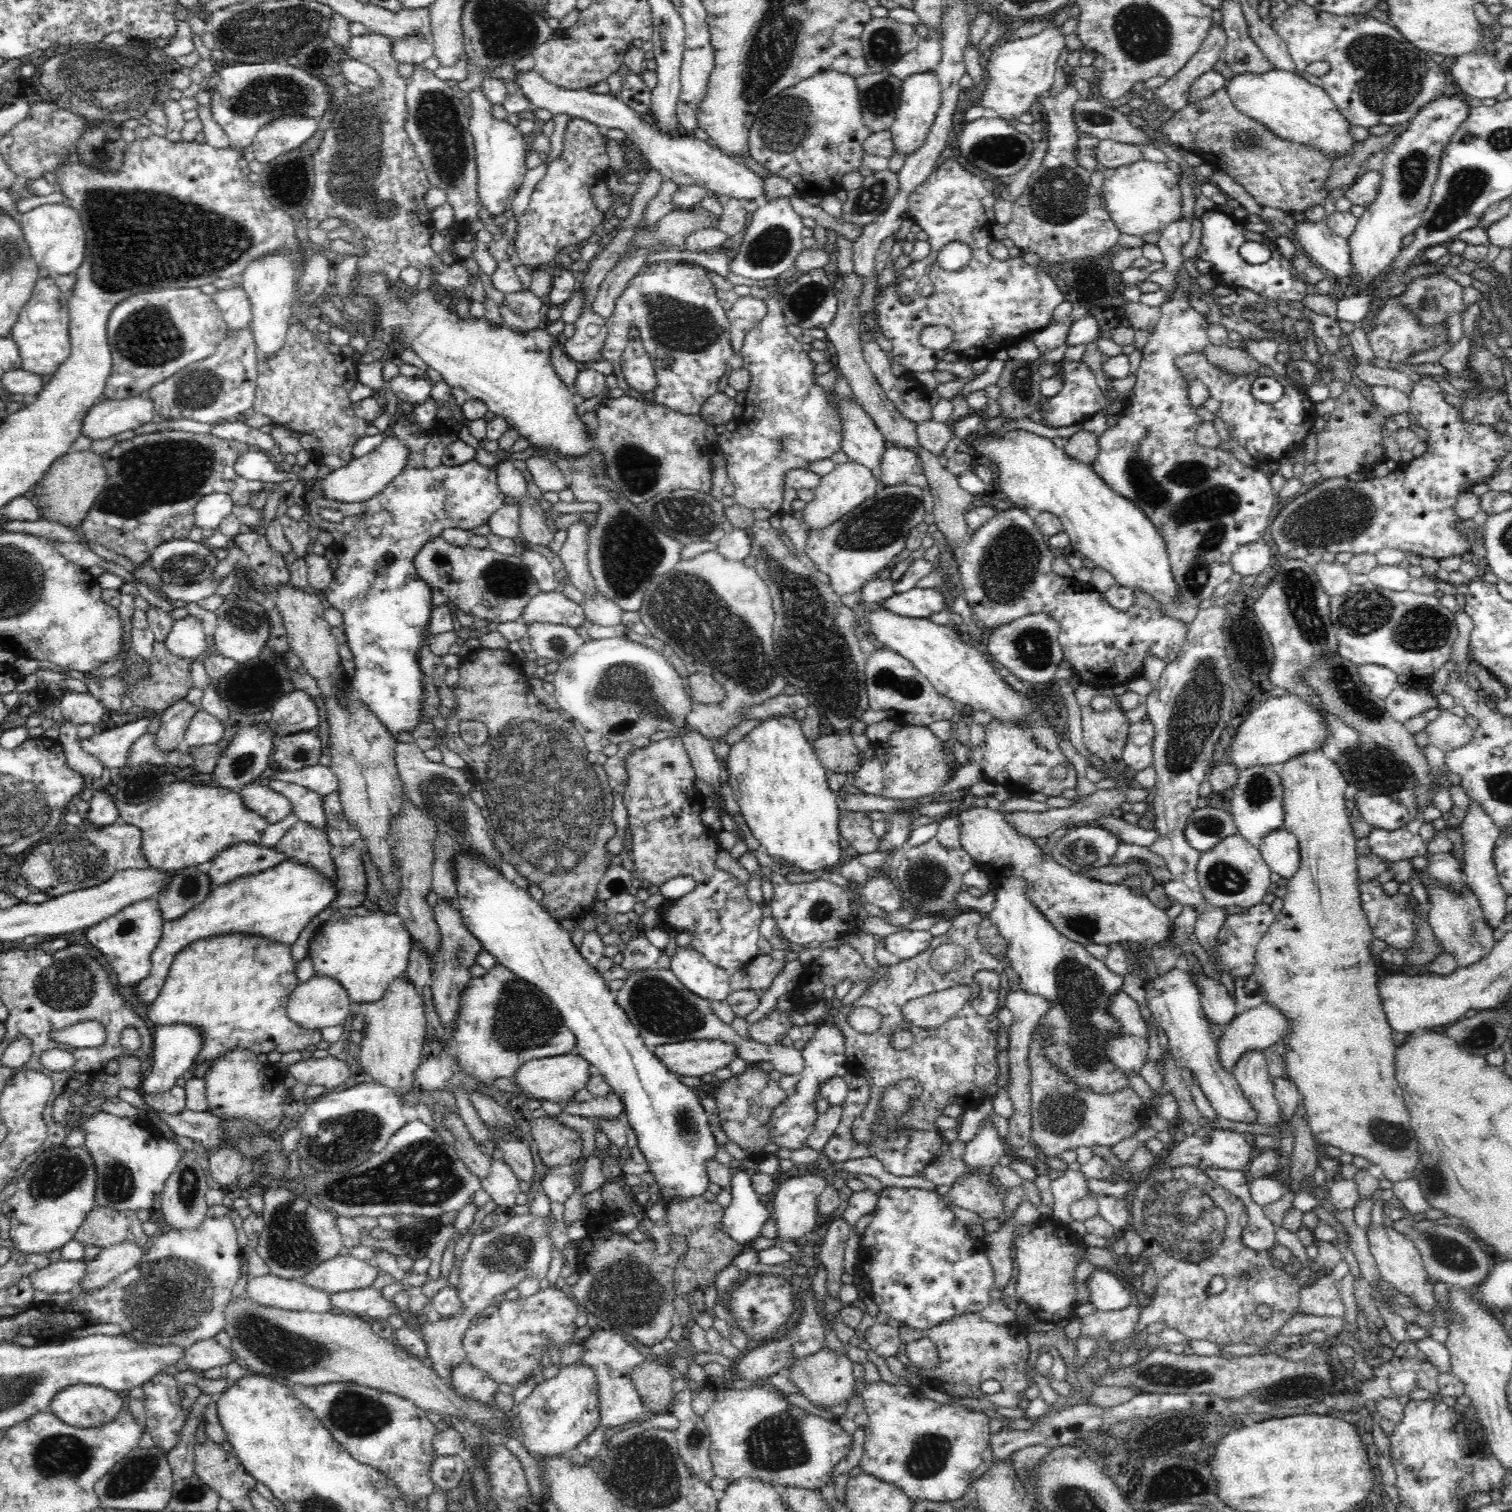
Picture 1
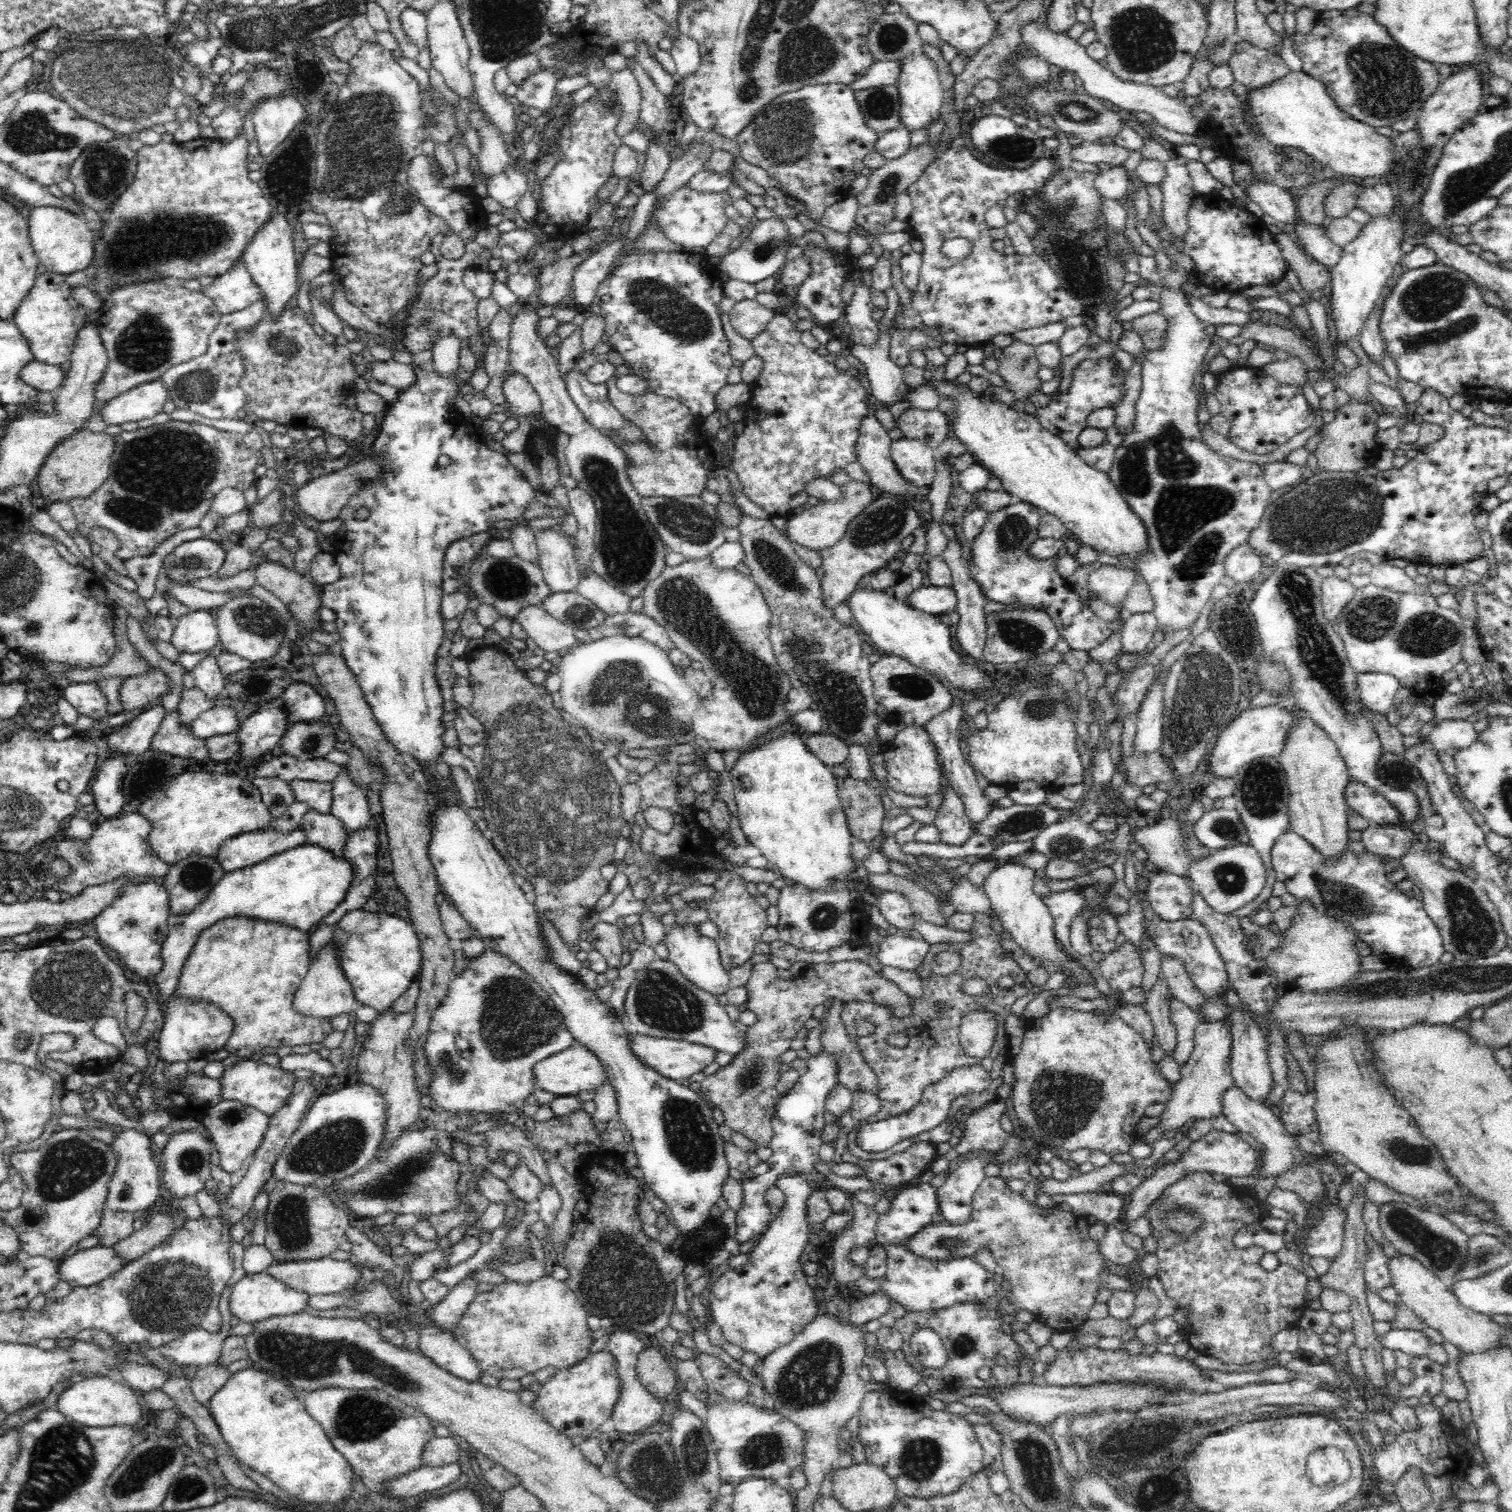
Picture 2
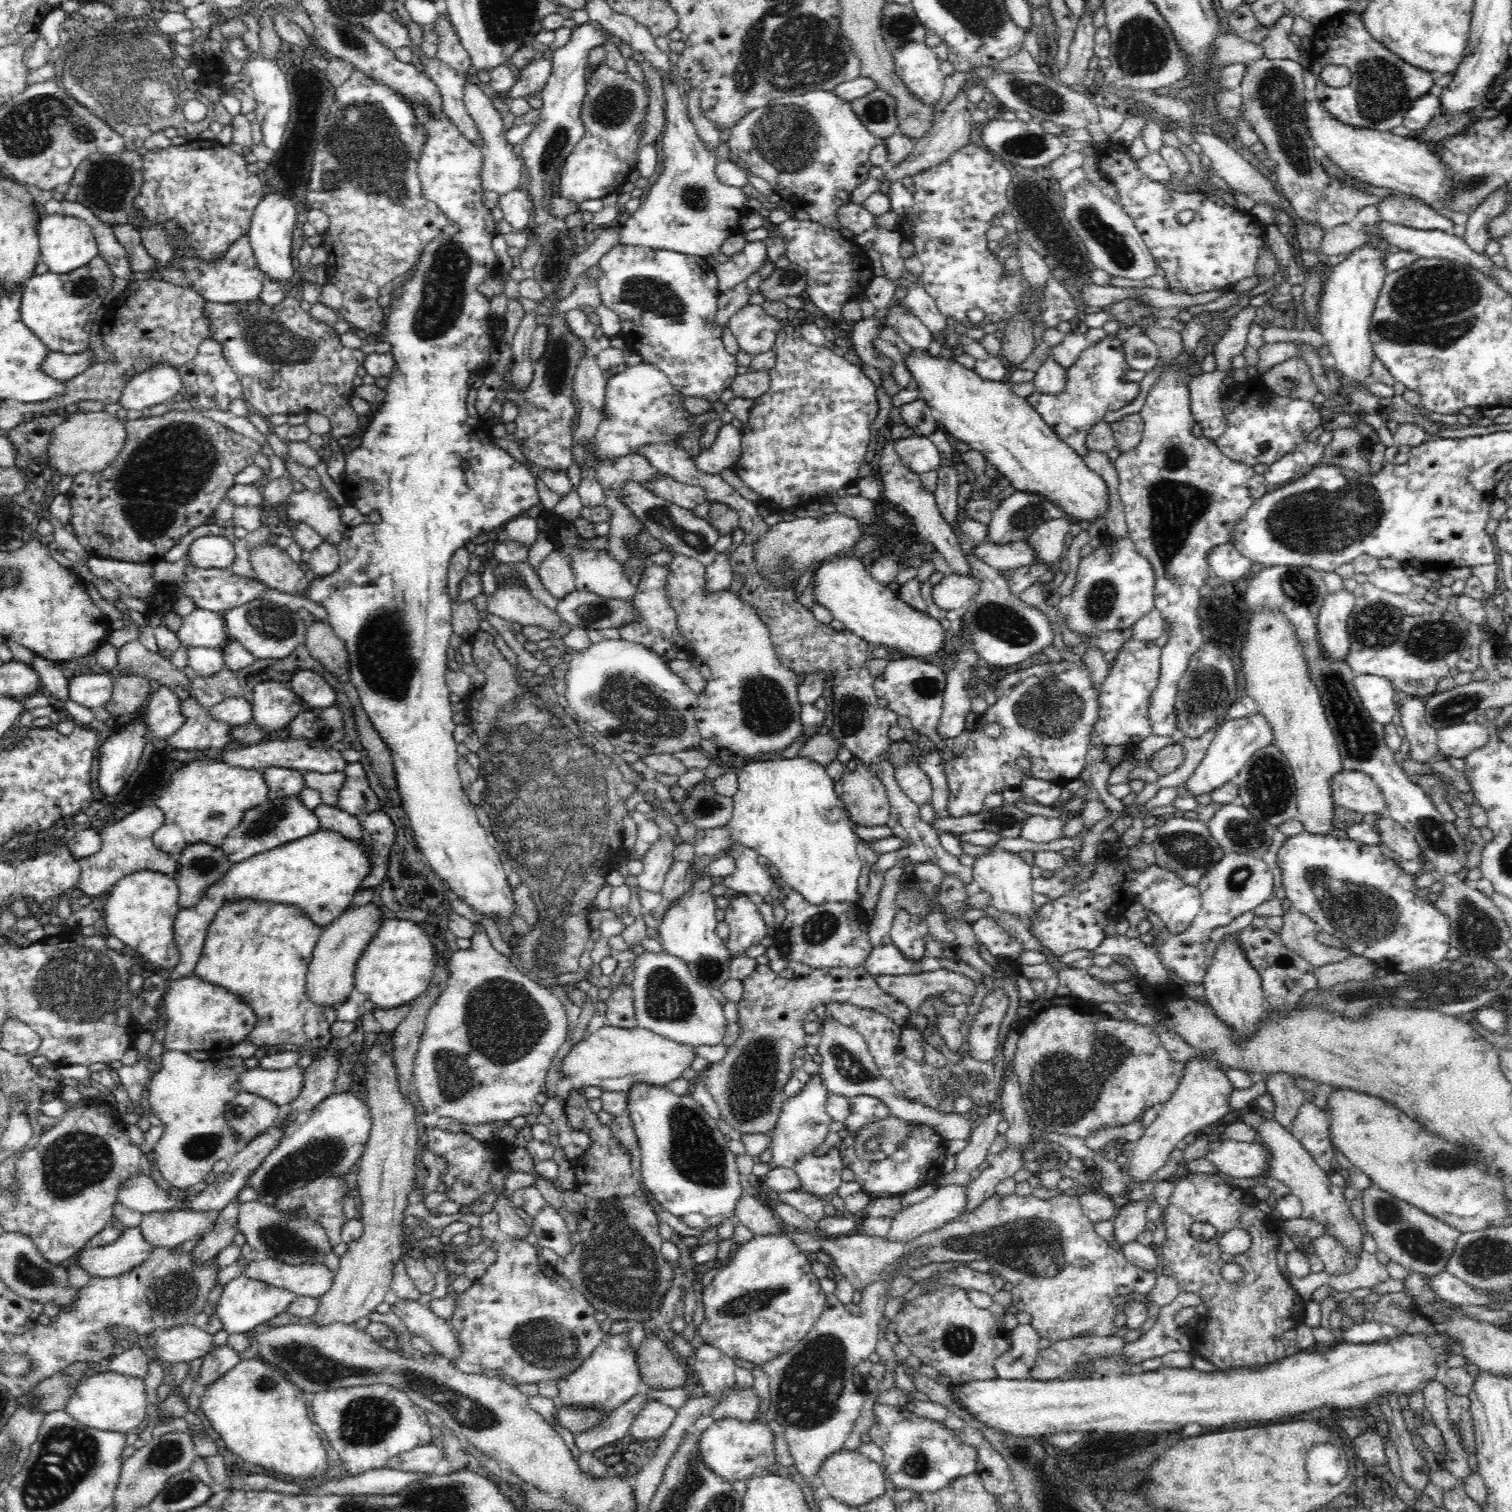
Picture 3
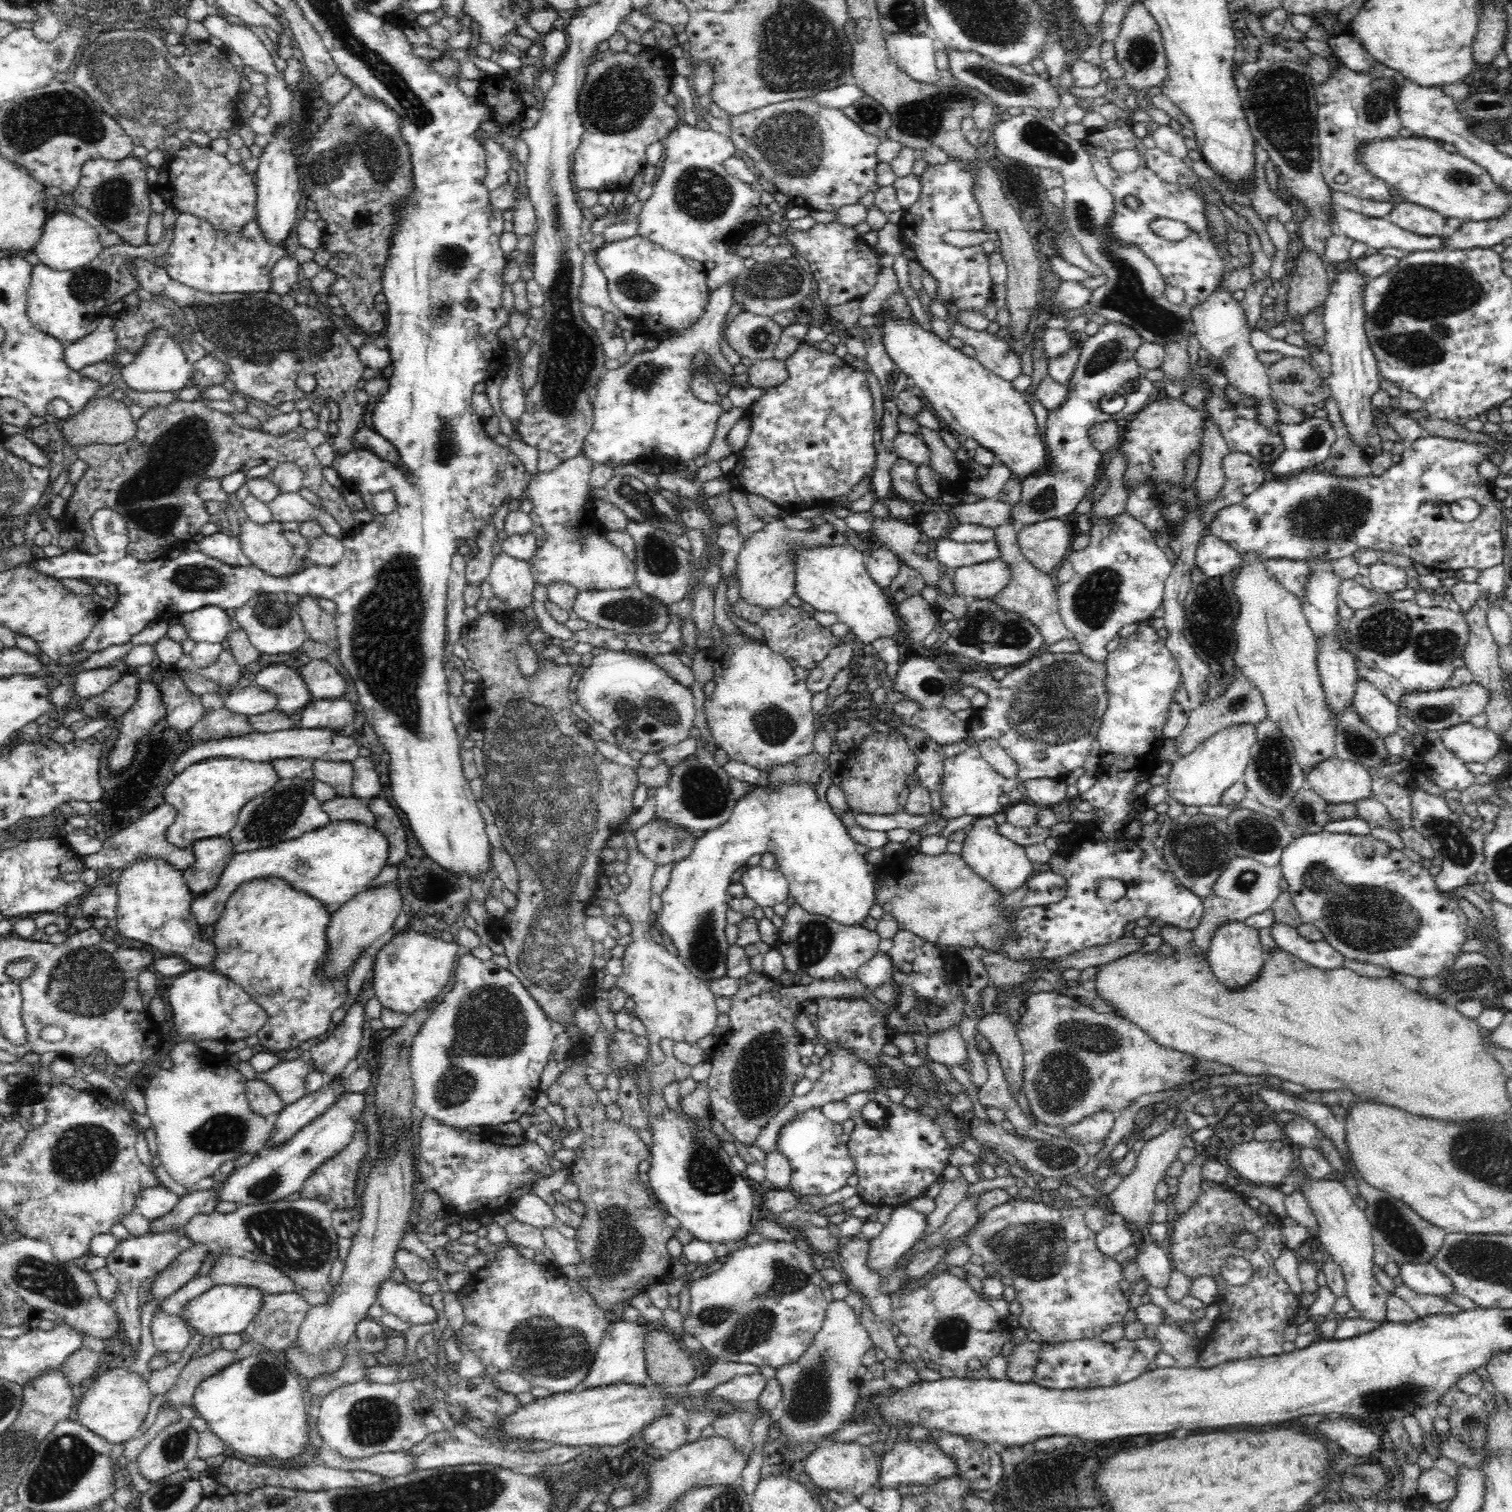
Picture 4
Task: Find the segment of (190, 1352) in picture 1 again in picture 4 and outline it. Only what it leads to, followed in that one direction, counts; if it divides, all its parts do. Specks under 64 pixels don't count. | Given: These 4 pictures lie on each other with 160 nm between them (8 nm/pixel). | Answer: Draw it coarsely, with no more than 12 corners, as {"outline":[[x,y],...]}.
{"outline":[[164,1314],[152,1318],[158,1352],[183,1352],[191,1340],[181,1318]]}

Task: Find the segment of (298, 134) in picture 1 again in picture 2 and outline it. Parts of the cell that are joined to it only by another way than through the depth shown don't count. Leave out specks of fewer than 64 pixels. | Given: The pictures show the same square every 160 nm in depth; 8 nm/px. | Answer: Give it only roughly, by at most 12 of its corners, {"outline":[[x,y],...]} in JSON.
{"outline":[[294,96],[260,101],[251,118],[270,156],[306,116]]}

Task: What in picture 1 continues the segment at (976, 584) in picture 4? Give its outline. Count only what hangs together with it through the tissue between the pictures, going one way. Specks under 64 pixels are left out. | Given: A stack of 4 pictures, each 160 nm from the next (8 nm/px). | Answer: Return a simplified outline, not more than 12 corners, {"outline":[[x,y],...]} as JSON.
{"outline":[[911,588],[880,605],[898,616],[927,619],[947,608],[942,592]]}

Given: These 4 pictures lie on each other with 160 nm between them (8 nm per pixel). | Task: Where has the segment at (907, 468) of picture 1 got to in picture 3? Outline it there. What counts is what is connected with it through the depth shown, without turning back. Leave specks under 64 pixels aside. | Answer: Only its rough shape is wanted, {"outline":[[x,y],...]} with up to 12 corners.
{"outline":[[918,435],[895,441],[902,464],[919,475],[937,470],[938,445]]}

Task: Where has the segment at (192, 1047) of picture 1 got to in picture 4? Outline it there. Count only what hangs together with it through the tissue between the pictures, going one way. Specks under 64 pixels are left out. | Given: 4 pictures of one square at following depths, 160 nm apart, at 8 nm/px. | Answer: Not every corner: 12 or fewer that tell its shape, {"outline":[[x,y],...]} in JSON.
{"outline":[[209,968],[168,990],[174,1028],[196,1044],[256,1035],[266,1010]]}

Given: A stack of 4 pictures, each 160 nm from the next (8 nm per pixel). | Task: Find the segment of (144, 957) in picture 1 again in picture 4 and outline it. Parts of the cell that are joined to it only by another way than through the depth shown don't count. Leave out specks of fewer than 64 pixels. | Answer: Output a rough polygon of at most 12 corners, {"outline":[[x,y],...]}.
{"outline":[[124,870],[115,919],[128,940],[210,968],[182,870]]}

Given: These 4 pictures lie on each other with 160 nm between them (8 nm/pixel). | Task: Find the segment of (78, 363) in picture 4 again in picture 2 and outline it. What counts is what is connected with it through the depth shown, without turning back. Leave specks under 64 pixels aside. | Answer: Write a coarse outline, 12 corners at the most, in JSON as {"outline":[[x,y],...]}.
{"outline":[[30,362],[21,382],[40,392],[60,389],[64,365]]}

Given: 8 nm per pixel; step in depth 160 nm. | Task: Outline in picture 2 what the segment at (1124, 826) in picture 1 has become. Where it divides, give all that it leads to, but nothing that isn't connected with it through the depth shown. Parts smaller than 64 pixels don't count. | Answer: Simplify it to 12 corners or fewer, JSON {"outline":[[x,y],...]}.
{"outline":[[1172,818],[1136,828],[1156,869],[1188,877],[1212,853]]}

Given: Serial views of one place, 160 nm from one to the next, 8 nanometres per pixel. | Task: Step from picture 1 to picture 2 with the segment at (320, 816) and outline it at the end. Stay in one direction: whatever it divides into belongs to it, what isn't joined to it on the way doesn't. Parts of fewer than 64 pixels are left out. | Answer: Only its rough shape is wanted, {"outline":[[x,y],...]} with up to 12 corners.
{"outline":[[296,779],[296,801],[322,814],[331,812],[332,783]]}

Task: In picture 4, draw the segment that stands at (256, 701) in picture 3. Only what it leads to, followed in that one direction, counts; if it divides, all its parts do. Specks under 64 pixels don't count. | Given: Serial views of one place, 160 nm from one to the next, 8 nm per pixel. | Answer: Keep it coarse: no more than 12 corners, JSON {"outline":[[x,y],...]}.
{"outline":[[272,663],[254,684],[293,715],[314,700],[299,670]]}

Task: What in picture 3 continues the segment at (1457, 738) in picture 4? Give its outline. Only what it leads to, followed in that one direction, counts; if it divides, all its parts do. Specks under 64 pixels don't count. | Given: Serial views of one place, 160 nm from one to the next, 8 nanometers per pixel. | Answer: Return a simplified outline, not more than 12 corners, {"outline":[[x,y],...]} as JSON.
{"outline":[[1480,720],[1437,730],[1440,752],[1465,758],[1490,738]]}

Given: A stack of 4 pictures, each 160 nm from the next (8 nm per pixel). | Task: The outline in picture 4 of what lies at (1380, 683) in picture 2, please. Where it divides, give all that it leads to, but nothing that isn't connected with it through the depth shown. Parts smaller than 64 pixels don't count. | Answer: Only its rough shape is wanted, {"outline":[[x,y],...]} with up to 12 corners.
{"outline":[[1358,678],[1352,705],[1380,738],[1398,730],[1399,710]]}

